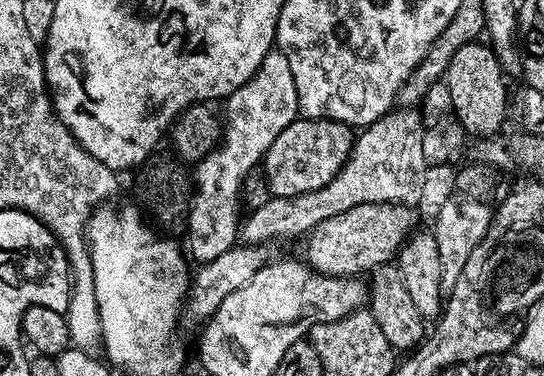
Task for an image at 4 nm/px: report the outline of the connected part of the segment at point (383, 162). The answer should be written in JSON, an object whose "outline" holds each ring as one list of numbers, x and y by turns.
{"outline":[[393,110,363,129,355,137,343,170,322,190,301,196,272,196,264,206,251,211,242,224,243,243,264,246,269,243,267,240,302,236,318,226,318,222,326,222,326,218,334,218,334,214,342,214,363,204,419,205,430,166,422,158,425,125,420,124,421,113,408,111,412,110]]}

